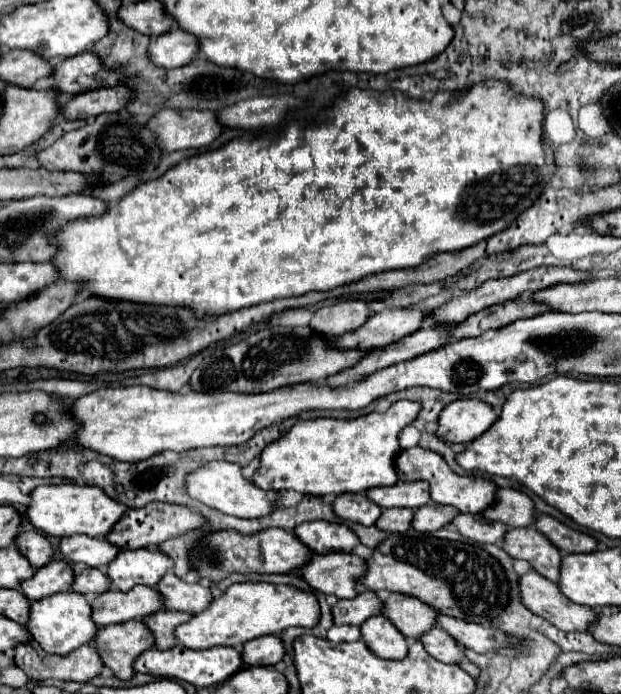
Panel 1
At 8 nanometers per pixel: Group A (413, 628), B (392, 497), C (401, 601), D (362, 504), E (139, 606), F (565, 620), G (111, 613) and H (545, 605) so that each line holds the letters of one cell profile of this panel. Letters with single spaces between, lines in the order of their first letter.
A C
B
D
E G
F H

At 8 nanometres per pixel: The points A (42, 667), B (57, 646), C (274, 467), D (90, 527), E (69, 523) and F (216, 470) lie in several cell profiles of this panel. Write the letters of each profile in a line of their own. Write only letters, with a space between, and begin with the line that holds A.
A
B
C
D E
F

